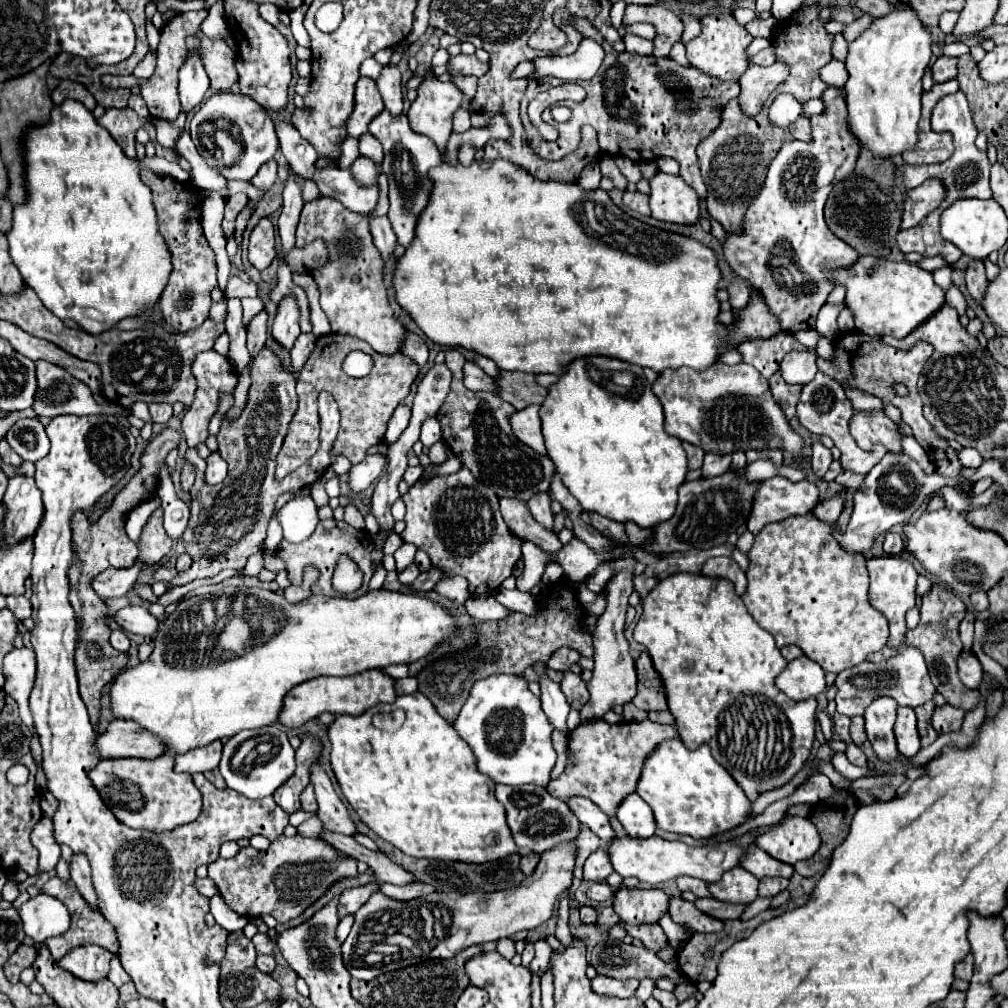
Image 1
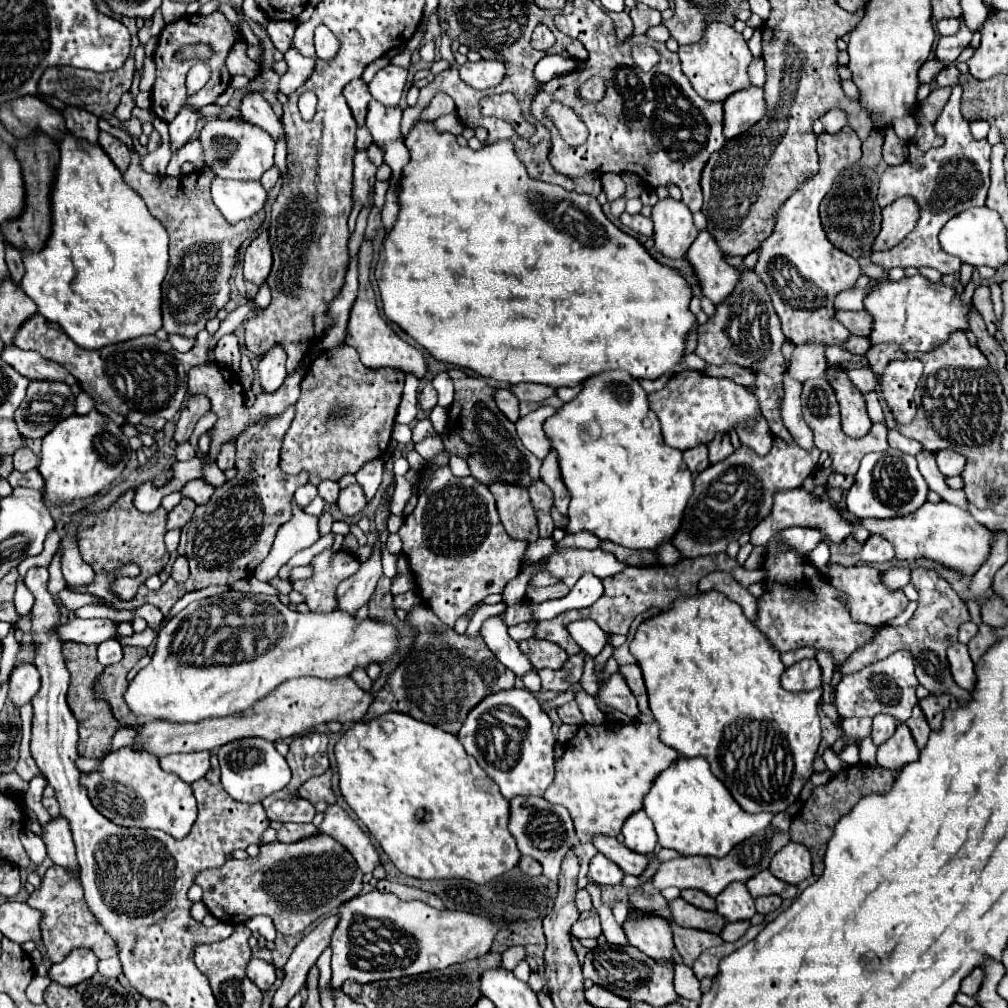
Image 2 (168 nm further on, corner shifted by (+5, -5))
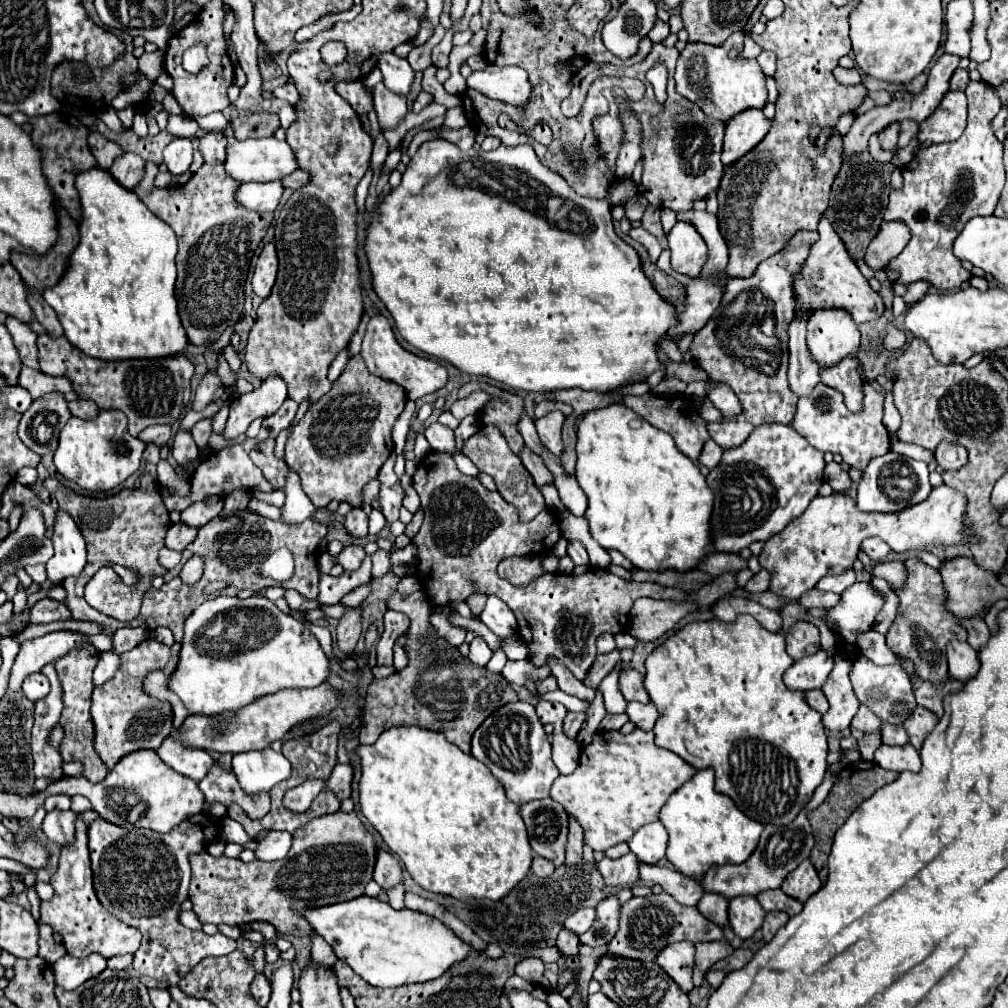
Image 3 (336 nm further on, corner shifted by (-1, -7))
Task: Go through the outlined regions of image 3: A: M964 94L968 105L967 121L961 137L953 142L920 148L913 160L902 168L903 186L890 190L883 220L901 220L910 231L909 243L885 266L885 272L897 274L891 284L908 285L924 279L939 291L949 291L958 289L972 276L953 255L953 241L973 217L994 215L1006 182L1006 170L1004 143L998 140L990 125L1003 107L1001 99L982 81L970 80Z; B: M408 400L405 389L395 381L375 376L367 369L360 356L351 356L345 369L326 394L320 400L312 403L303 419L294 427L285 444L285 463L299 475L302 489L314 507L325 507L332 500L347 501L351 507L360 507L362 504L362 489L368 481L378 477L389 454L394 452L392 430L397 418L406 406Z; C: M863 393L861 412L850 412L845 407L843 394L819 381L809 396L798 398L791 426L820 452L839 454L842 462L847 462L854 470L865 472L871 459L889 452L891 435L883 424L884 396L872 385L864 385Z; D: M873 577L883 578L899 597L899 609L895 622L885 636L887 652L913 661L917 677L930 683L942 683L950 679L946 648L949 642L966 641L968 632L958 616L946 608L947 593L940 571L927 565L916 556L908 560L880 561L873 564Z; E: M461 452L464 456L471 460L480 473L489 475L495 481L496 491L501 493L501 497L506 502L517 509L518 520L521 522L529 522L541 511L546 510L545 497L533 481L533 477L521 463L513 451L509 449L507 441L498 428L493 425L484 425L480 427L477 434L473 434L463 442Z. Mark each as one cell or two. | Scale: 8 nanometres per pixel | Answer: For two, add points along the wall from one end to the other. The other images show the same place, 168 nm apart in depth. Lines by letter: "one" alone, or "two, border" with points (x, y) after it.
A: one
B: one
C: one
D: two, border (905, 563), (906, 581), (899, 589), (894, 589)
E: one

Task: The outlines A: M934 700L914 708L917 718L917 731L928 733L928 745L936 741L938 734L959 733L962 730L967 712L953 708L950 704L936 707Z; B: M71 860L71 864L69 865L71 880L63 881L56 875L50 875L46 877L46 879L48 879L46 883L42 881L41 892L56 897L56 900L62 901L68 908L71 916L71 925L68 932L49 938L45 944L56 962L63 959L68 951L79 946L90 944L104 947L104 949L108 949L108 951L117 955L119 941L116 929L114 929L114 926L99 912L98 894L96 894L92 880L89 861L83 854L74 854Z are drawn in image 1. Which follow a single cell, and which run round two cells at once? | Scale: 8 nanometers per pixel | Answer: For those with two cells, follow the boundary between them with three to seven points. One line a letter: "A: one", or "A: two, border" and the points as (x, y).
A: two, border (935, 706), (930, 718), (930, 724), (938, 733)
B: two, border (71, 879), (87, 904), (93, 910), (98, 911)

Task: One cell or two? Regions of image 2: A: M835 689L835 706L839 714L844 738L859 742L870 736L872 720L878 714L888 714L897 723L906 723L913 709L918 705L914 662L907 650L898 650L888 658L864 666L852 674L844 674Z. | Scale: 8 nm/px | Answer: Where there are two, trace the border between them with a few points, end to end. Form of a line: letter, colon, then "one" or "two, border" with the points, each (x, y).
A: two, border (872, 718), (870, 716), (854, 716), (842, 719)

